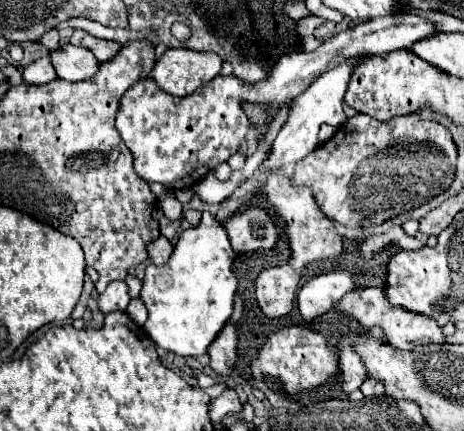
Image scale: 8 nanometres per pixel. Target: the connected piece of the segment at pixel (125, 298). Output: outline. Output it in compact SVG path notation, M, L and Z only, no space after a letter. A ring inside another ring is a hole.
M118 280L118 282L110 282L110 286L104 290L104 294L100 294L98 306L104 314L112 312L112 310L126 310L130 302L130 294L128 294L128 284Z

